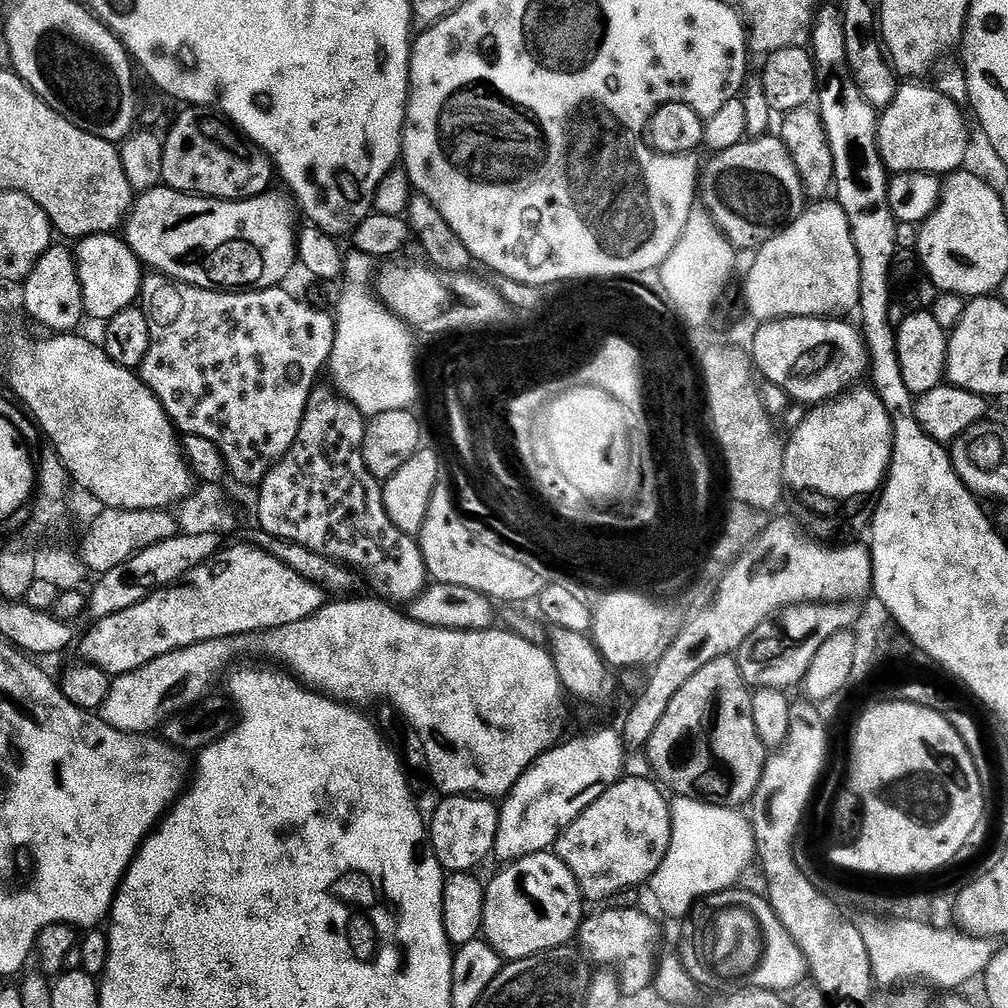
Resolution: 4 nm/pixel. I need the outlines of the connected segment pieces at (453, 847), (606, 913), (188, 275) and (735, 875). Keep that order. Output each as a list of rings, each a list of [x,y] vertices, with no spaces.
[[[475,794],[466,796],[445,795],[444,800],[430,816],[430,843],[432,852],[440,859],[445,873],[472,872],[487,856],[496,851],[498,838],[499,807],[491,799]]]
[[[610,908],[585,917],[580,925],[578,944],[581,951],[598,966],[614,966],[620,975],[623,995],[630,996],[651,987],[660,949],[660,926],[636,908]]]
[[[163,186],[152,188],[135,197],[122,236],[141,265],[148,267],[149,264],[153,273],[200,286],[206,286],[206,262],[198,258],[194,264],[194,260],[184,260],[184,256],[196,250],[210,250],[228,238],[252,240],[258,246],[252,254],[258,266],[254,274],[250,270],[250,290],[274,288],[283,285],[292,267],[298,264],[297,213],[293,201],[283,191],[276,191],[269,190],[249,200],[210,200]]]
[[[676,796],[670,804],[672,810],[672,837],[670,850],[651,878],[650,889],[656,895],[660,908],[668,916],[684,916],[693,911],[696,896],[707,898],[715,892],[727,892],[741,879],[745,871],[753,867],[757,859],[752,823],[743,811],[725,808],[723,804],[710,804],[700,798]]]

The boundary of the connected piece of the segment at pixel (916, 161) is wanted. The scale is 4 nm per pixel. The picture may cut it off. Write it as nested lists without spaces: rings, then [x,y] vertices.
[[[924,82],[901,83],[894,99],[878,116],[876,140],[880,143],[884,167],[892,174],[951,174],[963,169],[968,156],[968,124],[964,121],[964,111],[935,86],[927,88]]]

